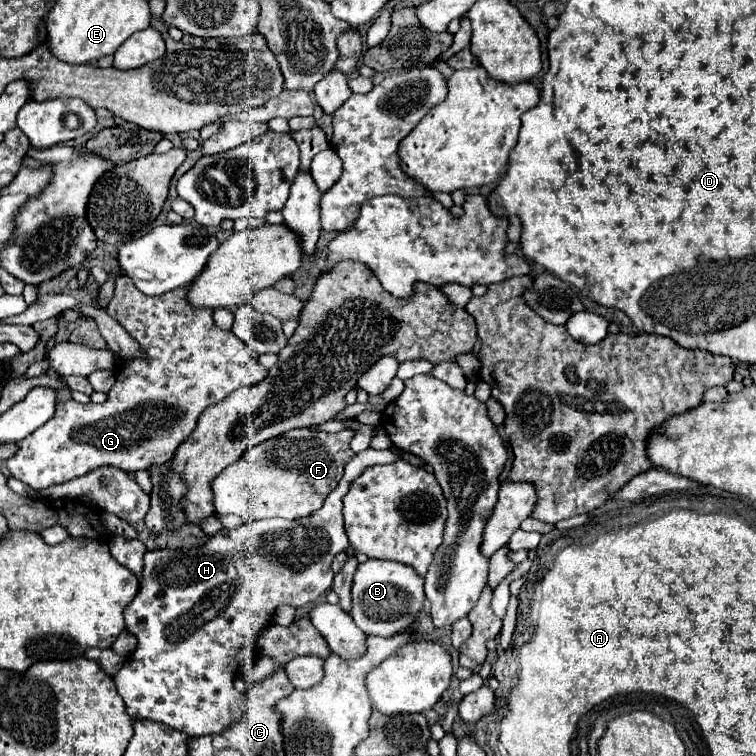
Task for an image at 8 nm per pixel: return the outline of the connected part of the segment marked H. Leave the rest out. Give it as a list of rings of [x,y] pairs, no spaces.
[[[366,449],[362,453],[358,453],[348,465],[345,467],[345,473],[342,477],[342,481],[336,485],[336,489],[326,497],[324,505],[308,515],[308,517],[302,517],[302,519],[294,519],[294,521],[286,521],[286,519],[264,519],[264,521],[250,521],[246,525],[242,525],[240,529],[228,529],[224,533],[218,533],[218,535],[212,535],[210,541],[198,549],[176,549],[176,551],[170,551],[170,549],[160,549],[160,551],[148,551],[144,555],[144,571],[142,571],[142,587],[138,591],[138,595],[134,597],[134,601],[124,609],[124,619],[126,619],[126,629],[138,639],[138,647],[136,651],[128,657],[128,661],[122,665],[122,669],[114,675],[114,683],[116,683],[116,689],[120,693],[120,697],[124,699],[124,705],[126,705],[126,713],[132,717],[132,719],[150,719],[150,721],[158,721],[158,723],[164,723],[164,725],[170,725],[190,737],[202,737],[202,735],[212,735],[212,733],[222,733],[236,717],[240,717],[242,709],[244,709],[244,699],[242,695],[234,689],[232,681],[234,681],[234,675],[238,671],[238,667],[242,665],[242,661],[250,655],[250,651],[256,647],[256,639],[260,635],[260,631],[272,621],[272,615],[274,615],[274,609],[278,605],[296,605],[296,607],[302,607],[306,603],[314,603],[322,593],[326,593],[330,587],[332,587],[332,579],[334,579],[334,573],[330,569],[332,565],[332,559],[336,553],[340,551],[346,551],[350,547],[348,543],[348,537],[346,537],[346,531],[344,531],[344,521],[342,521],[342,497],[348,493],[348,487],[351,486],[352,481],[361,475],[362,471],[368,465],[378,465],[378,463],[390,463],[394,461],[396,455],[392,451],[376,451],[376,449]]]

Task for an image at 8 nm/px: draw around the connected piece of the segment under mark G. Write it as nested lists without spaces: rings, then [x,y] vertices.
[[[118,275],[116,291],[106,311],[140,343],[140,347],[148,353],[148,361],[124,361],[118,369],[116,383],[102,405],[80,405],[72,399],[58,403],[54,417],[38,427],[32,435],[18,441],[18,453],[6,459],[6,467],[12,477],[20,479],[32,489],[46,489],[50,485],[82,477],[102,465],[136,473],[138,469],[148,469],[154,463],[166,463],[172,459],[178,445],[194,431],[196,421],[206,407],[220,403],[232,391],[256,385],[266,377],[268,371],[258,363],[258,355],[232,331],[218,329],[214,325],[210,307],[192,307],[188,303],[188,291],[190,287],[180,287],[158,297],[148,297],[136,291],[128,275]]]

